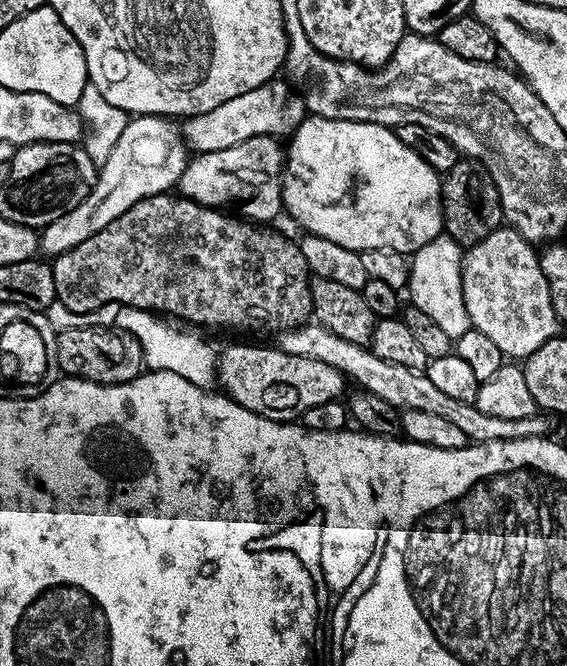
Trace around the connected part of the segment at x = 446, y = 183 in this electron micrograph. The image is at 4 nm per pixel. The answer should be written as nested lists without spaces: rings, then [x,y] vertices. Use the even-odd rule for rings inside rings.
[[[461,158],[448,172],[443,173],[440,182],[440,201],[444,211],[444,232],[459,246],[471,246],[482,242],[486,234],[494,234],[505,223],[502,198],[490,170],[477,160]]]

